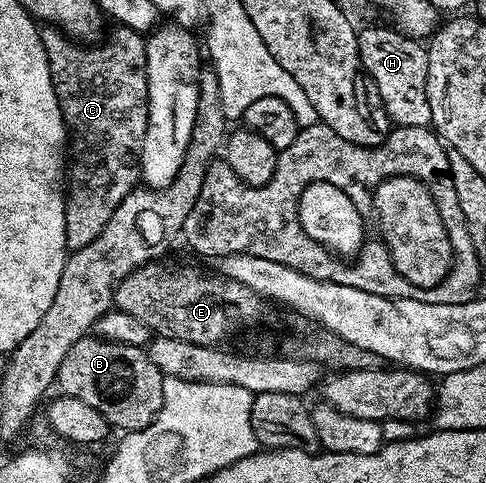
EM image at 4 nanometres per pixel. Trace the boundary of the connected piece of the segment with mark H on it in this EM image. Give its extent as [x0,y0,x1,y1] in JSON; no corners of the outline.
[358,26,431,128]

